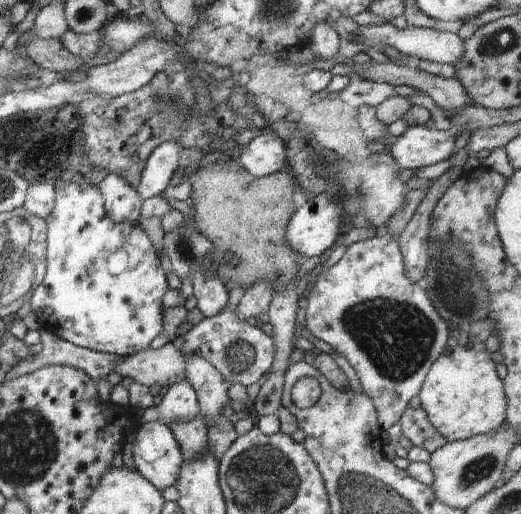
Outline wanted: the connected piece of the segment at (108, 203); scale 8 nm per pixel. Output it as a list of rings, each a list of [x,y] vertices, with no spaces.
[[[108,175],[99,182],[106,214],[115,223],[137,223],[143,200],[119,175]]]

